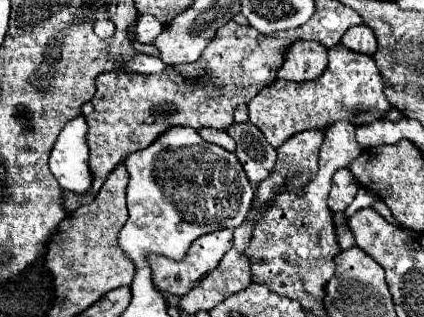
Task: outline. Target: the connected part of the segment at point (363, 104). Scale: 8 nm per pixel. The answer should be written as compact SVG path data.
M336 44L328 50L328 66L318 78L310 82L290 82L276 78L272 84L264 86L248 104L248 120L252 120L252 124L262 130L266 140L278 148L292 134L310 128L324 130L338 120L348 120L354 126L370 124L386 118L390 108L392 104L384 94L380 70L376 68L372 56L354 52L344 44Z

